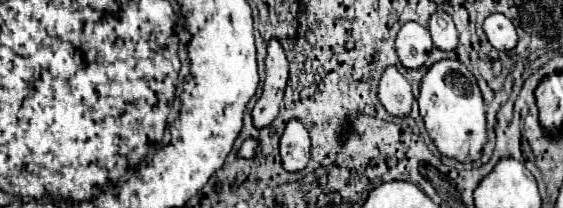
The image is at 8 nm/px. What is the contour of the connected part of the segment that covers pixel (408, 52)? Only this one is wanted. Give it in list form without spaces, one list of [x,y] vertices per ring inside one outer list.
[[[407,22],[397,34],[395,48],[399,54],[399,60],[405,68],[419,68],[427,60],[433,40],[429,34],[429,28],[417,24],[417,22]]]

